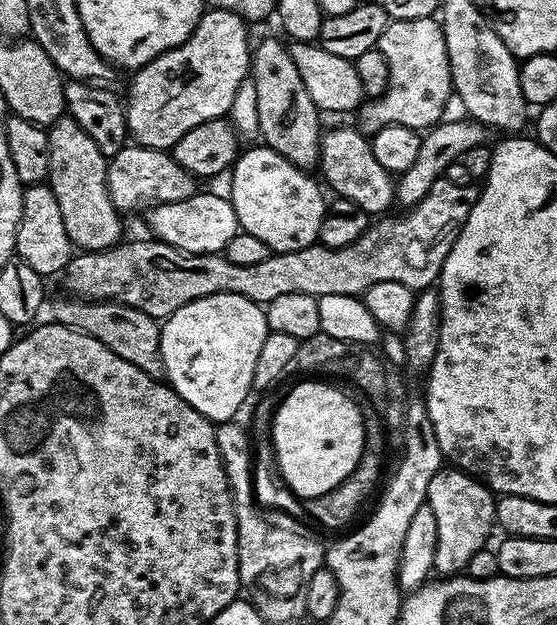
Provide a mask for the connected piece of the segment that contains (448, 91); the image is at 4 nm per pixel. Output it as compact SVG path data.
M417 17L416 19L391 19L385 33L379 38L379 52L389 61L389 85L385 93L376 99L367 99L357 112L358 126L364 132L374 133L389 125L405 125L409 129L423 133L444 118L443 110L447 102L453 99L451 86L451 66L449 53L445 49L443 24L435 17Z

